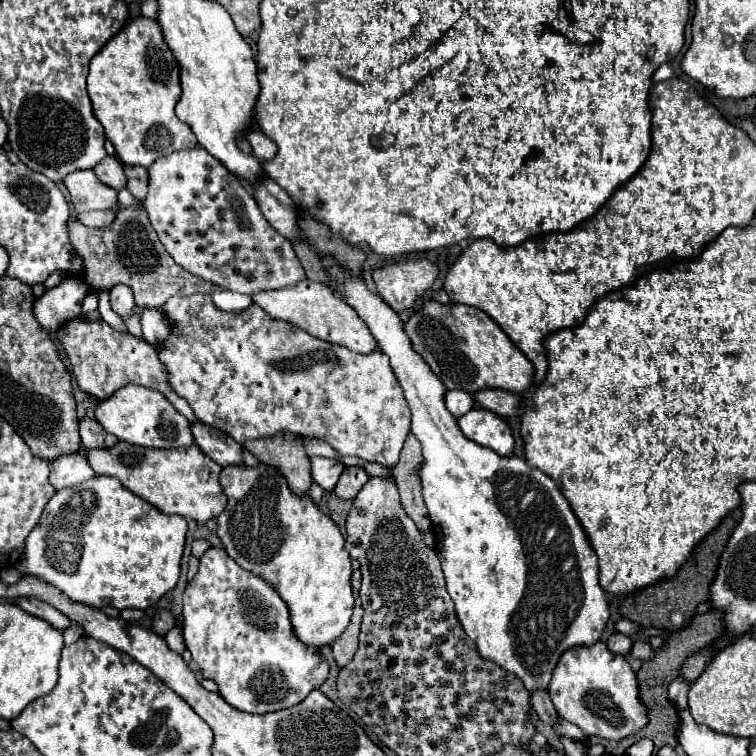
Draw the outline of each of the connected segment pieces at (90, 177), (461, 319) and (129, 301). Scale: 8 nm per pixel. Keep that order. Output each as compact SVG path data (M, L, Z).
M76 171L74 175L68 175L64 179L64 185L70 193L70 201L76 209L76 213L82 211L112 211L118 207L116 191L112 187L106 187L98 181L94 171Z
M428 301L422 311L416 311L404 325L406 335L412 341L414 351L430 365L430 369L438 375L438 379L446 385L446 389L462 389L468 393L476 393L482 389L504 389L512 393L524 393L532 385L534 365L530 359L510 341L510 337L500 331L500 327L480 309L466 305L442 305L438 301Z
M118 285L110 291L110 307L120 317L132 317L138 313L134 295L132 295L130 287L126 287L126 285Z

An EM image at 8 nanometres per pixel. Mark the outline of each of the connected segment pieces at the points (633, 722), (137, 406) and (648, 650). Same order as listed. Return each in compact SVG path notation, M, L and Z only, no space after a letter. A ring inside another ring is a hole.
M598 641L590 647L580 645L580 647L568 649L554 667L552 681L548 685L548 693L550 693L550 699L552 699L558 715L562 719L578 725L586 735L596 735L602 739L620 741L646 725L646 707L642 707L642 703L638 703L636 675L622 655L610 653L610 649L606 647L604 641Z
M122 387L114 395L104 401L98 401L94 407L96 421L118 441L140 445L140 447L154 447L154 449L174 449L174 447L190 447L194 443L190 423L172 407L172 403L154 389L144 387Z
M636 641L634 643L634 647L632 647L632 655L636 657L636 659L642 659L642 661L648 661L648 659L652 659L652 647L650 647L650 643L646 643L646 641Z

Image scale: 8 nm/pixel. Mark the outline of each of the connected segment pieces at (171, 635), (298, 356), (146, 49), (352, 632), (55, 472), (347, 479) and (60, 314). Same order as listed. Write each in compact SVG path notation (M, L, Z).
M180 627L170 629L170 631L164 635L164 639L166 639L166 643L168 643L176 653L182 653L182 651L186 649L184 639L182 639L182 629L180 629Z
M194 293L194 295L172 295L162 311L168 315L168 321L172 325L170 329L170 335L166 337L164 343L158 345L158 357L162 361L162 365L166 367L166 373L168 373L168 383L170 387L182 397L188 401L188 405L192 407L194 415L210 425L210 427L216 427L218 431L230 435L236 443L244 445L244 441L248 439L266 439L266 437L272 437L280 431L290 431L294 435L300 435L300 437L316 437L316 439L324 439L326 443L330 443L340 455L352 455L352 457L360 457L364 461L370 461L370 463L378 463L378 465L384 465L384 467L394 467L394 463L398 463L400 459L400 451L404 447L404 441L410 433L410 411L406 407L406 401L402 397L402 389L398 387L398 381L392 373L392 367L388 363L388 357L382 353L382 351L374 351L372 355L356 355L354 351L346 349L346 347L340 347L340 345L332 345L332 343L326 343L318 337L310 337L306 331L302 331L300 327L296 327L294 323L288 323L288 321L282 321L282 319L274 319L270 317L262 307L258 305L250 305L246 311L238 311L238 313L228 313L228 311L222 311L214 305L210 293Z
M144 15L130 17L122 31L90 61L88 95L92 109L122 163L150 167L160 157L198 145L196 135L174 113L180 91L178 65L162 39L158 23Z
M356 603L354 607L354 615L350 619L350 625L346 627L346 631L342 633L342 639L336 639L332 653L334 653L334 661L338 663L338 667L346 667L346 663L352 661L354 653L358 651L358 633L360 633L360 619L362 619L362 607Z
M74 453L74 455L62 455L52 463L50 471L50 485L56 491L62 491L66 487L74 487L84 483L86 479L94 477L96 473L90 469L84 453Z
M346 467L340 475L340 481L334 489L334 493L340 499L354 499L356 493L362 489L362 485L368 483L368 473L364 471L364 467Z
M66 277L54 289L44 291L44 295L34 303L34 315L46 331L56 333L64 323L82 315L82 301L88 291L90 289L82 279Z

